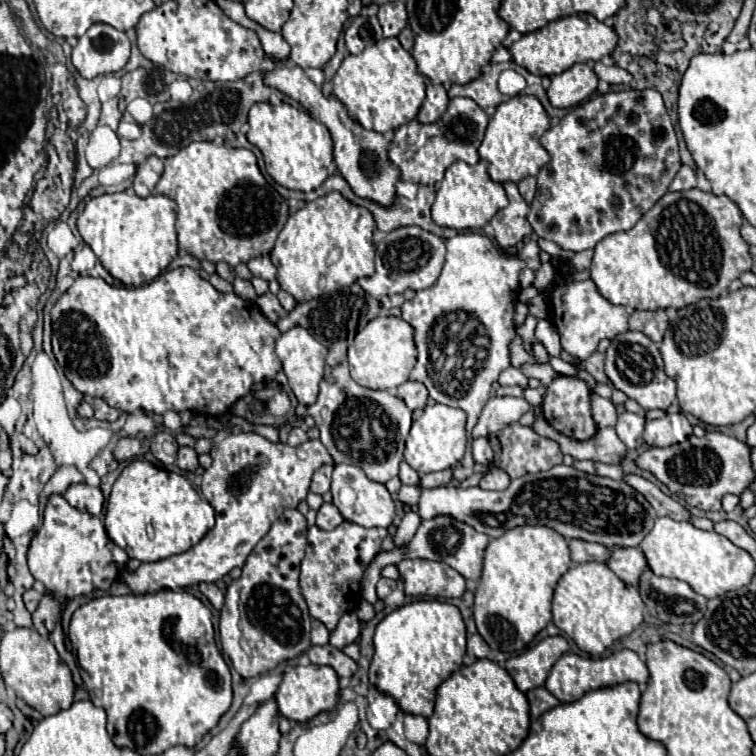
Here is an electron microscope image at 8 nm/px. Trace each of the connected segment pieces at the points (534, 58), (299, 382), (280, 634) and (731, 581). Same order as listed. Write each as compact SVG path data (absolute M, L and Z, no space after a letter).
M573 14L559 18L555 22L549 22L547 26L523 34L517 42L509 46L513 62L527 68L535 76L555 76L565 70L569 70L577 62L597 62L603 56L611 54L619 42L619 36L613 26L607 26L605 22L599 22L591 14Z
M295 326L295 328L291 328L291 330L287 330L279 336L277 356L283 362L283 372L289 380L289 386L291 386L293 394L297 396L297 400L311 406L317 400L317 394L319 394L319 382L321 382L323 370L325 370L327 348L321 342L317 342L305 328Z
M285 510L281 518L275 520L269 534L263 536L253 552L247 556L243 566L243 574L233 580L233 584L225 592L225 606L221 608L221 648L231 658L233 668L243 678L255 678L273 670L277 664L291 660L311 648L311 614L307 610L307 602L301 594L299 586L299 562L303 558L307 540L307 520L299 510Z
M667 516L655 520L653 530L641 542L641 550L649 562L649 568L657 576L683 580L705 598L739 590L747 586L755 574L753 558L727 538L721 538L715 532L699 530L691 522L677 522Z

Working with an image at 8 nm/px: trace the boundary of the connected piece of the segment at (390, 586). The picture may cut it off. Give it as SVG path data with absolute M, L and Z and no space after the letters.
M381 578L379 582L377 582L377 596L379 596L379 600L387 600L387 596L391 594L395 590L395 580L387 580L387 578Z

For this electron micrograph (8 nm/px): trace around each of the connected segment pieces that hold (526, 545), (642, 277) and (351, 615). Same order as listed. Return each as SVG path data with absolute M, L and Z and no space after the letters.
M517 526L517 528L511 528L507 530L503 536L495 538L489 542L489 546L485 548L485 564L483 564L483 574L481 574L481 580L479 580L479 588L474 592L473 602L473 618L475 624L477 624L477 630L479 634L483 636L483 640L491 646L491 648L497 648L501 652L519 652L523 648L529 646L529 642L535 638L537 632L541 632L549 622L551 622L551 600L553 600L553 588L557 584L557 580L573 566L573 560L571 560L571 550L569 550L569 544L567 540L557 532L557 530L551 530L549 526Z
M699 188L685 192L667 192L647 214L641 216L641 220L631 230L611 234L595 246L591 280L605 300L609 300L611 304L631 306L633 310L679 310L703 298L715 300L729 288L735 278L739 278L753 266L749 244L741 236L741 224L743 214L727 196L715 196Z
M347 612L341 616L337 628L331 632L329 636L329 644L343 650L347 644L351 644L357 636L359 636L361 628L359 628L359 618L355 612Z

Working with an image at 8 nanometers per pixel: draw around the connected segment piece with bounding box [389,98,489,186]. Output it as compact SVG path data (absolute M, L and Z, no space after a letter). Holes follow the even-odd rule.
M453 98L449 102L449 110L437 124L423 126L417 120L413 120L397 128L389 158L399 166L401 180L435 186L443 180L445 170L453 162L459 162L459 160L467 164L479 162L477 148L479 148L479 142L483 140L487 122L489 122L489 116L471 98ZM401 142L405 142L405 146Z

